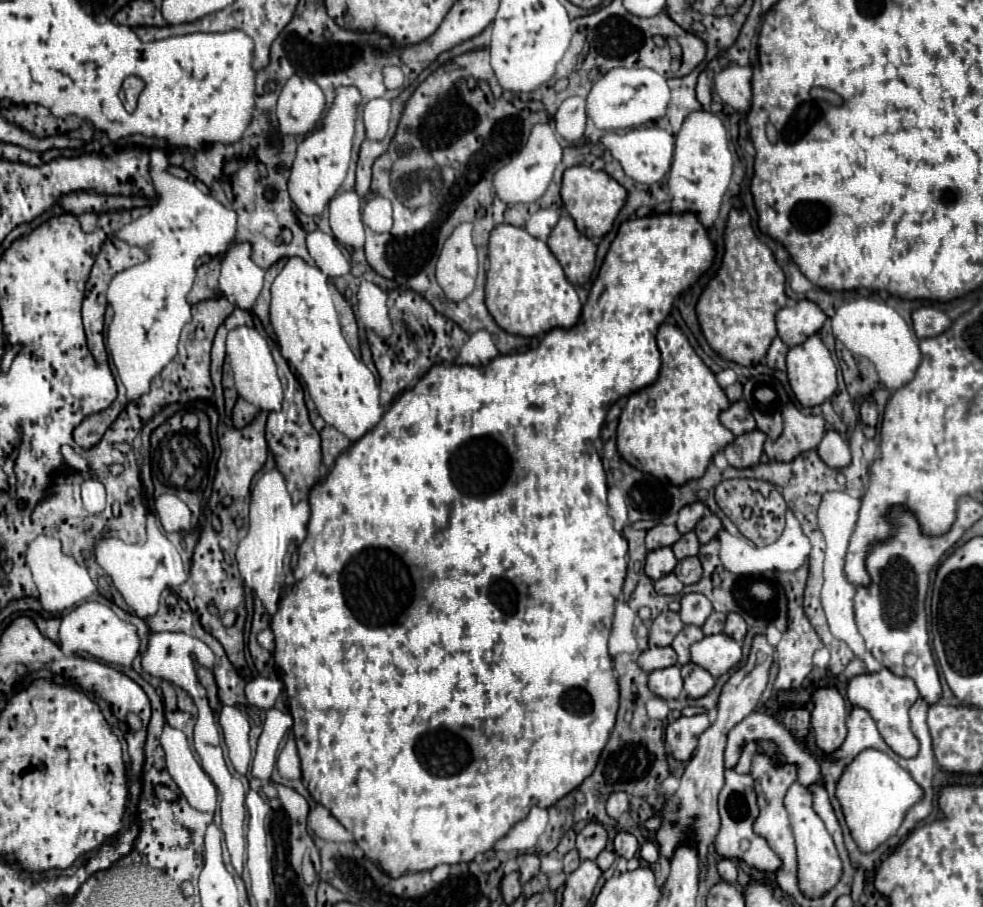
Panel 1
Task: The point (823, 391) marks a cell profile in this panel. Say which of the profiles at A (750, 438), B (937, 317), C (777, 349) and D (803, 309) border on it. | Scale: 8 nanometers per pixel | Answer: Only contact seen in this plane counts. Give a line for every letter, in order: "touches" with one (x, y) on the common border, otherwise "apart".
A: apart
B: apart
C: touches (786, 358)
D: touches (804, 341)

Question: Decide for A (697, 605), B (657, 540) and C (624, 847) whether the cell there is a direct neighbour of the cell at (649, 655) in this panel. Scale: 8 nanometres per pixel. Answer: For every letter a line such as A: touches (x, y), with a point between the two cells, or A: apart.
A: apart
B: apart
C: apart

